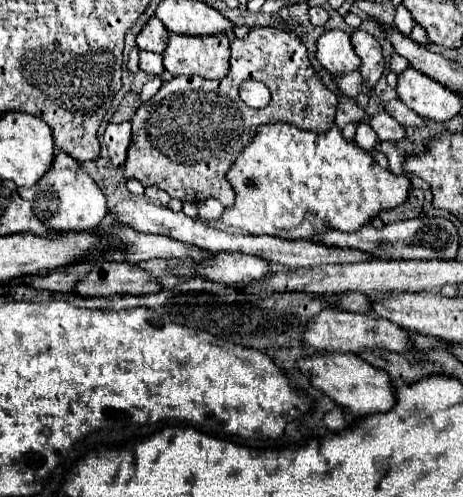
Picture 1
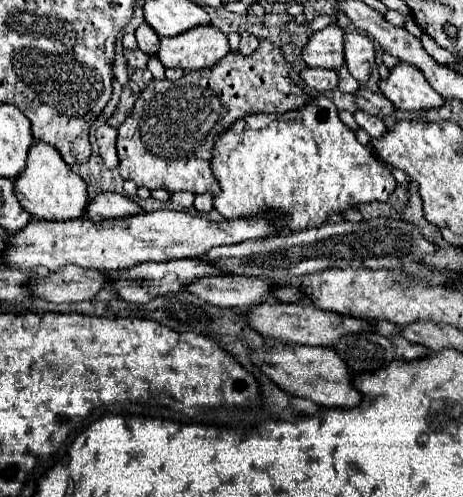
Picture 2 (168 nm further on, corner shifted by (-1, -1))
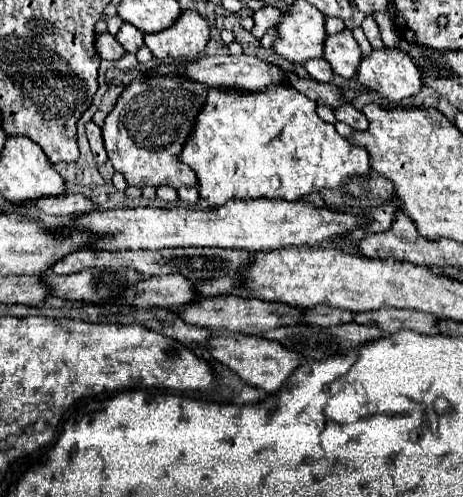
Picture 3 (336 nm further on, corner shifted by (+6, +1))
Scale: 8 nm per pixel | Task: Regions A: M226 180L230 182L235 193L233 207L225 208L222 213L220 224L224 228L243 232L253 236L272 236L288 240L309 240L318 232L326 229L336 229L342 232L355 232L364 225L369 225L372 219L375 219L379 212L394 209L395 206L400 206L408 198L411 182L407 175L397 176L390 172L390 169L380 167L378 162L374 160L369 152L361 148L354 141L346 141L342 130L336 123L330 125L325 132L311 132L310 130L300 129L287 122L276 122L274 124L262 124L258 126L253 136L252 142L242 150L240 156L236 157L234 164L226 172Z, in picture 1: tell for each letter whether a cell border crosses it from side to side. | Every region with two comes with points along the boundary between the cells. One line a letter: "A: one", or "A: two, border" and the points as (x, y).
A: one

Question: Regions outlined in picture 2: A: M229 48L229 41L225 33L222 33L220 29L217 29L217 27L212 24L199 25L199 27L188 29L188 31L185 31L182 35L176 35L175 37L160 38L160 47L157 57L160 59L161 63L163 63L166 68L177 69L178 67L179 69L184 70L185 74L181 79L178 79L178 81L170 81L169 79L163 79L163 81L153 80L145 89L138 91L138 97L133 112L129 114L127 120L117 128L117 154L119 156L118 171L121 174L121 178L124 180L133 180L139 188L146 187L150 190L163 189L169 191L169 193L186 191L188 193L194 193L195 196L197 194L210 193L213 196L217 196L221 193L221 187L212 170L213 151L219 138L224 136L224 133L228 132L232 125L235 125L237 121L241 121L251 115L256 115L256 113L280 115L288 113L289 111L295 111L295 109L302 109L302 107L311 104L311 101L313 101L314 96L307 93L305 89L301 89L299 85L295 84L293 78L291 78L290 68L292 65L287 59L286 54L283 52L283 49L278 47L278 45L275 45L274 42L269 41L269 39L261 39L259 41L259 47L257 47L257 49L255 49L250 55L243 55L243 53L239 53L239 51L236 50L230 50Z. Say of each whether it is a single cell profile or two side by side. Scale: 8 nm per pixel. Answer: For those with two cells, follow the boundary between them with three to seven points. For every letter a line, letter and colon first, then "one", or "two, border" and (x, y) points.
A: two, border (229, 49), (212, 68), (184, 71)

